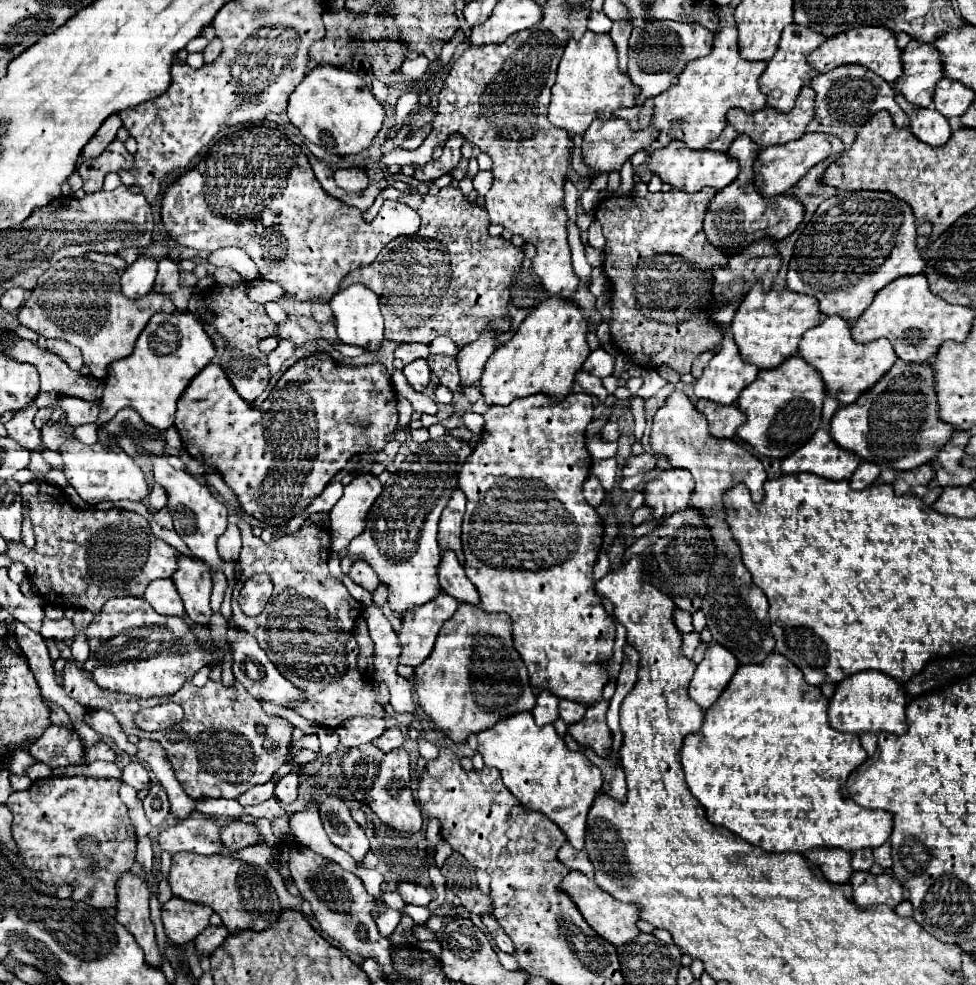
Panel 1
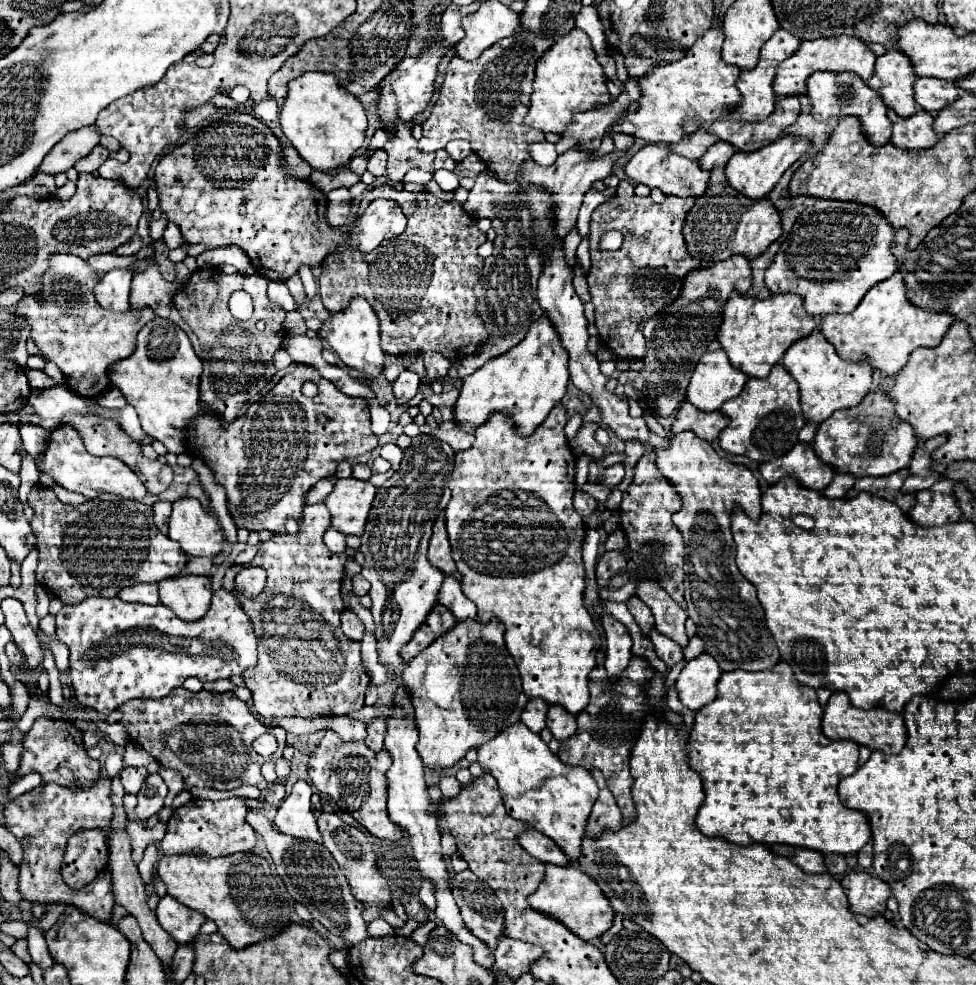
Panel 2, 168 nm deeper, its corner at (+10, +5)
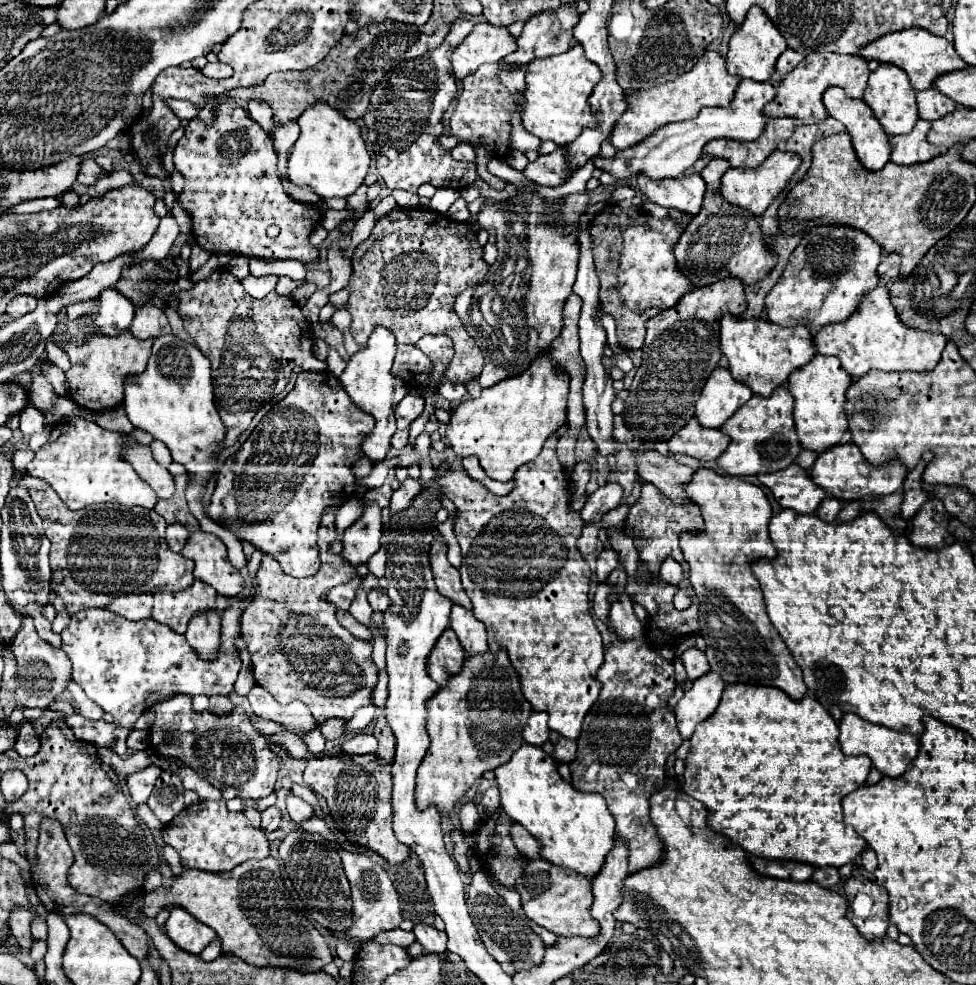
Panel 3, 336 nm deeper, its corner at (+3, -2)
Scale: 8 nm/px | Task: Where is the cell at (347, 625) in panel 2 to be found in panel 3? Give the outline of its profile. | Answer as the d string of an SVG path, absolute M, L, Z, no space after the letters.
M337 611L337 619L339 619L339 623L355 637L355 639L361 639L361 641L371 641L373 639L373 635L371 635L371 631L365 627L365 625L361 625L349 611Z

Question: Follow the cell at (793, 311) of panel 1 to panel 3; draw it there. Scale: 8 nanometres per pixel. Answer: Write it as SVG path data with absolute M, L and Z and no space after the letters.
M723 315L721 337L723 337L721 351L729 359L731 375L743 385L747 385L755 395L763 395L763 397L769 397L773 389L779 387L789 377L791 371L809 363L809 359L815 355L813 335L805 325L783 327L761 317L741 319L735 315Z

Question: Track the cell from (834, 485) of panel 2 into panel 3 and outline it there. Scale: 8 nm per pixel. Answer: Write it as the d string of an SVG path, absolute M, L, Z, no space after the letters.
M827 497L827 499L819 505L817 515L819 515L823 521L835 521L835 519L837 519L837 513L839 513L841 507L843 507L843 501L841 501L841 499Z

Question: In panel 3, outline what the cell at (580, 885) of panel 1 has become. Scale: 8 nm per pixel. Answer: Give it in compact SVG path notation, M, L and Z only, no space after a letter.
M545 859L529 861L523 879L515 883L515 891L521 895L527 917L557 937L595 937L601 931L599 923L595 923L589 913L593 899L591 883L587 877L575 871L563 871Z

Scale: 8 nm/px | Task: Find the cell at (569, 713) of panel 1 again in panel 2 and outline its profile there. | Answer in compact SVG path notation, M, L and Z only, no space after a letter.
M550 706L546 716L546 728L556 740L566 740L576 732L576 718L568 714L562 706Z

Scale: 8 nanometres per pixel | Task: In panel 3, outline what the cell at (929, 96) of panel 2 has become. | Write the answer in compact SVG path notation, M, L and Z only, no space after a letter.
M937 89L917 91L917 105L919 105L919 117L927 119L927 121L941 119L947 113L953 113L957 107L953 99L949 99L947 95L943 95Z

